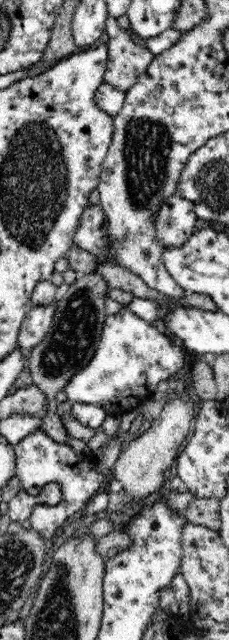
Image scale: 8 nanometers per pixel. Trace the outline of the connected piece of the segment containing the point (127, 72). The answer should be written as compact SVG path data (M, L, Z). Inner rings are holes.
M108 18L104 34L109 37L104 82L129 90L141 75L147 73L156 56L142 42L135 42L132 34L119 26L117 19Z

